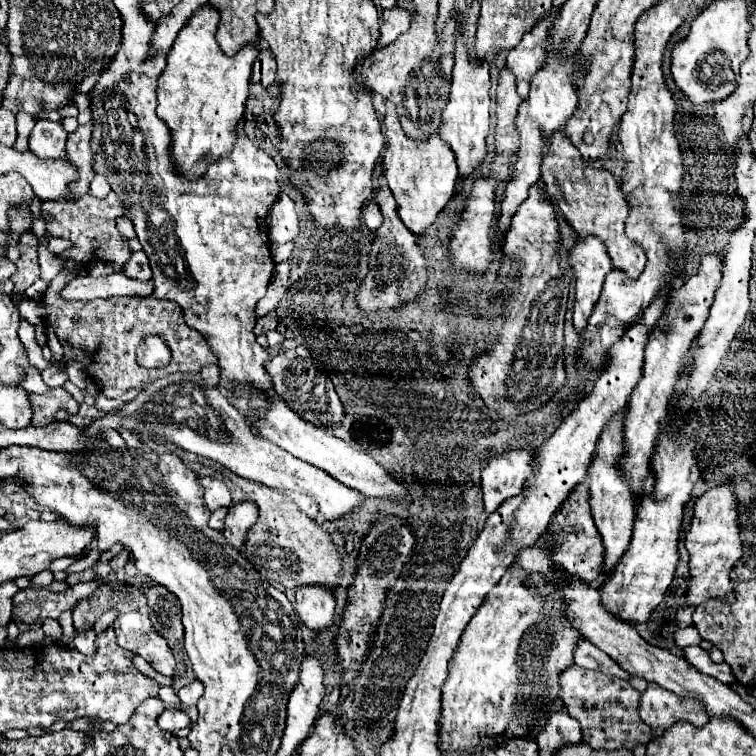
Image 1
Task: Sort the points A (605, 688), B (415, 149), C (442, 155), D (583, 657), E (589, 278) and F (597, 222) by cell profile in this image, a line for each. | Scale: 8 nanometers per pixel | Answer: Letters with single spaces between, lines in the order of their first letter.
A
B C
D
E
F

